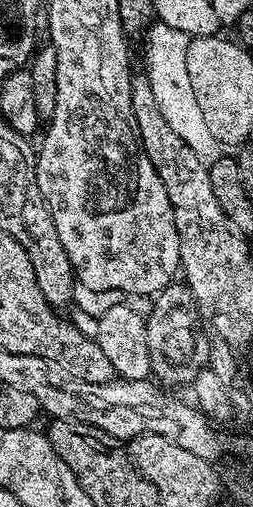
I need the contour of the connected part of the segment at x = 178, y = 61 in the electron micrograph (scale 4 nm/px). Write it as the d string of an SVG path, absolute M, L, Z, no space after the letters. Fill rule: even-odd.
M154 21L149 30L144 32L145 39L145 67L143 73L151 81L151 90L162 111L164 119L171 124L171 129L187 141L187 146L195 152L204 163L211 164L223 154L222 144L215 137L211 137L211 128L199 109L199 101L195 101L195 91L191 89L191 77L187 74L187 49L190 35L179 29L171 29L166 23Z

